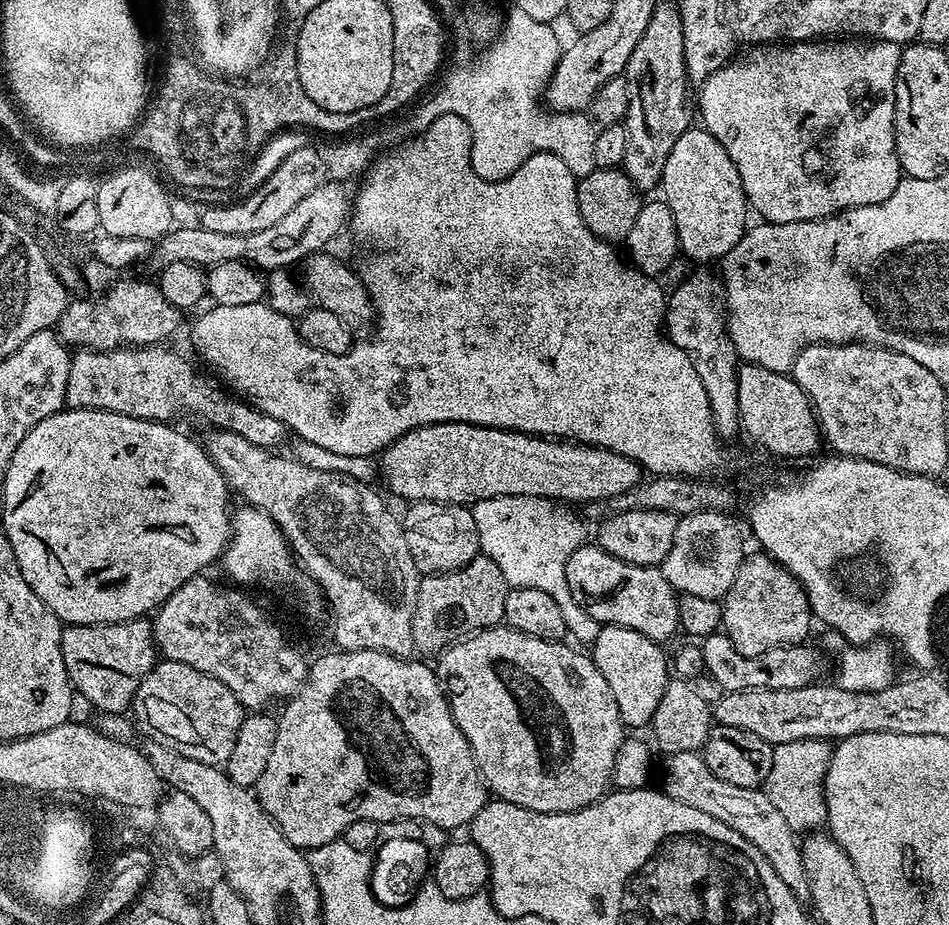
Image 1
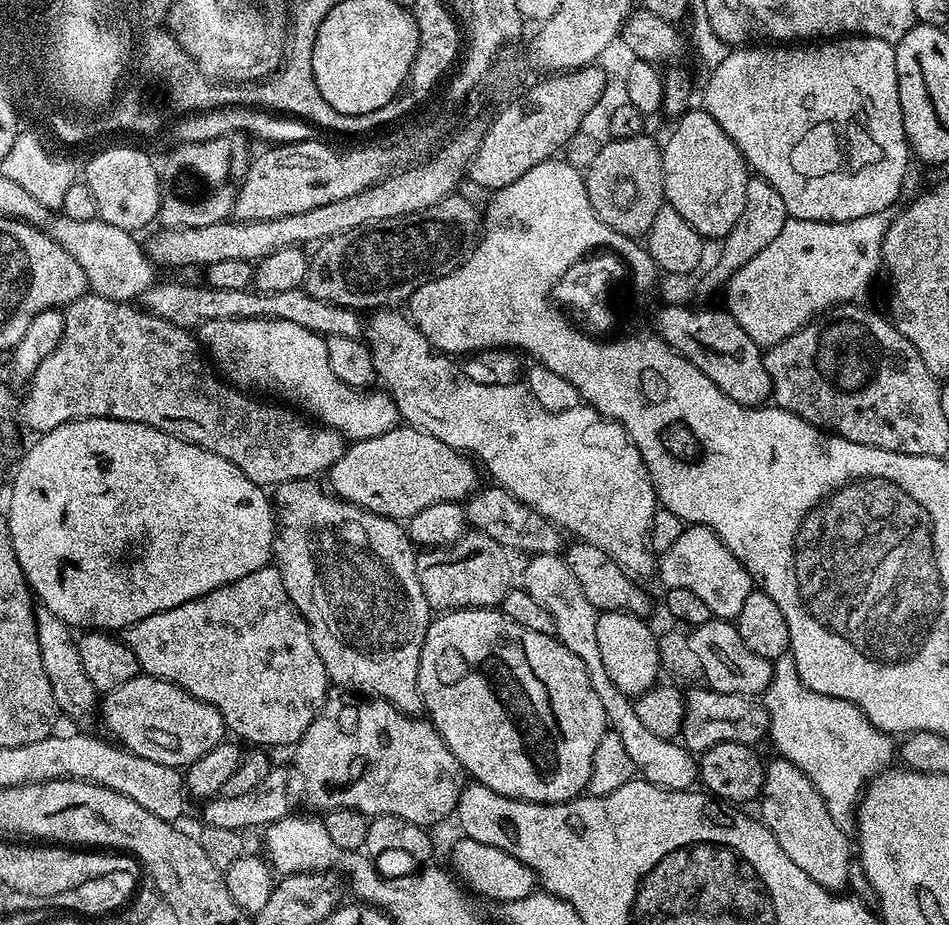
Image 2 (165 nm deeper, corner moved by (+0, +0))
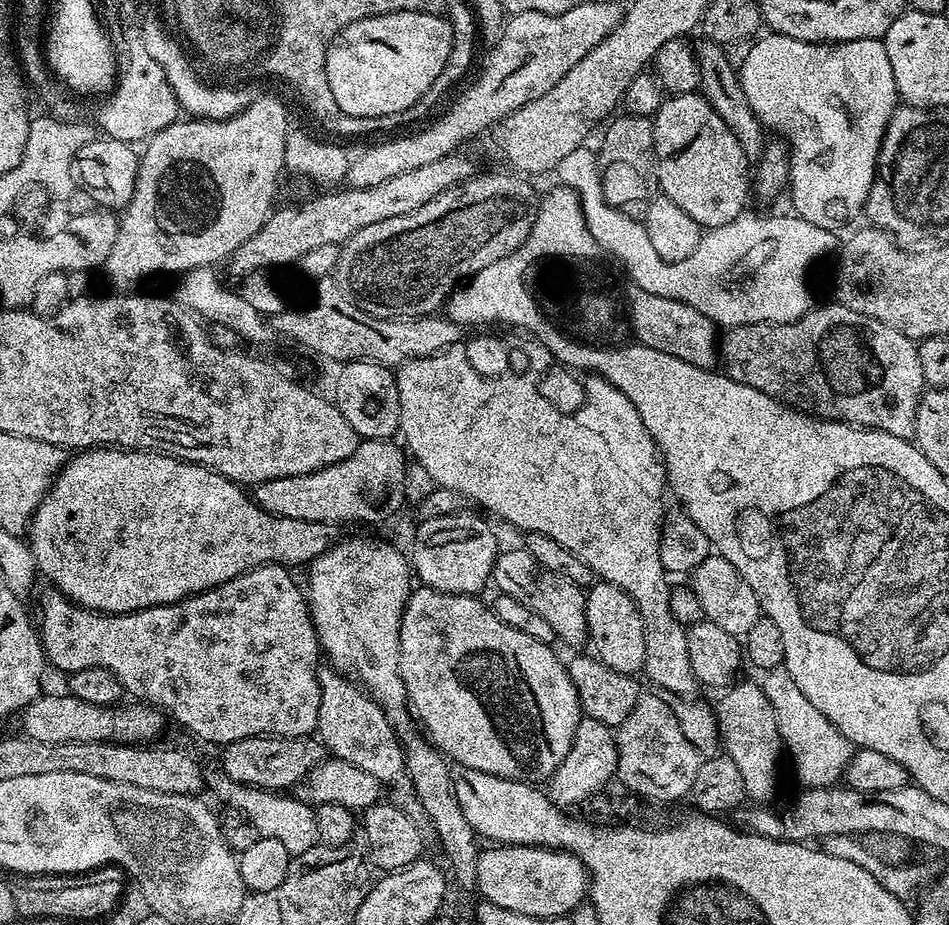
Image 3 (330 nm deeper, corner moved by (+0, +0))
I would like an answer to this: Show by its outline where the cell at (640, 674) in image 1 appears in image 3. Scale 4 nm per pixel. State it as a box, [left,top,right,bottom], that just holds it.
[586,582,646,674]

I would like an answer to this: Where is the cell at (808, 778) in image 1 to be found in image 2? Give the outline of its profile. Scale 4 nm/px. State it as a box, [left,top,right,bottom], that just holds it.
[762,652,898,833]

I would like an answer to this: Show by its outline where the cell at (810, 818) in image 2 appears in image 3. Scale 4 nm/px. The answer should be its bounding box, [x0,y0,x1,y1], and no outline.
[716,678,786,806]

